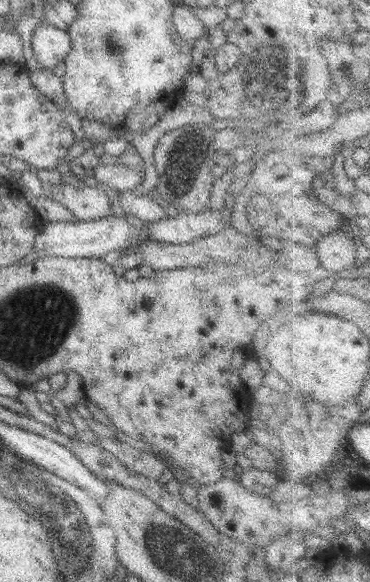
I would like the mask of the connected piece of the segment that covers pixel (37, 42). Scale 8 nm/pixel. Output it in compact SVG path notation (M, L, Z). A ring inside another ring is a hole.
M44 21L31 35L31 50L34 60L40 67L52 69L64 62L70 51L69 35L61 29L48 25Z

